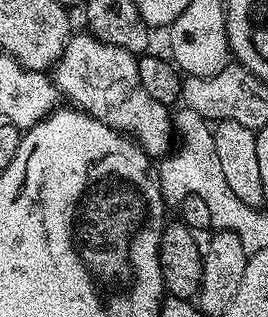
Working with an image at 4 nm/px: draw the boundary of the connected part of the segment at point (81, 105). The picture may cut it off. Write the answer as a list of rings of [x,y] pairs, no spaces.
[[[91,34],[69,36],[64,53],[54,65],[56,88],[79,111],[86,112],[98,122],[123,132],[136,141],[150,158],[163,158],[173,151],[174,116],[169,105],[150,98],[142,90],[138,78],[138,59],[122,46],[110,46]]]

